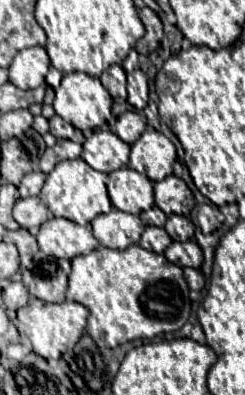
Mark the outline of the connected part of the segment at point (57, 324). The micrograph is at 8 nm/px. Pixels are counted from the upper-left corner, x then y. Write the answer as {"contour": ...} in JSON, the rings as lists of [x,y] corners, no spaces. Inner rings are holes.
{"contour":[[[32,300],[30,306],[18,310],[18,332],[22,342],[30,342],[32,350],[42,358],[58,360],[64,352],[72,350],[74,344],[80,340],[86,328],[88,310],[78,302],[62,302],[62,304],[48,304],[42,300]]]}

